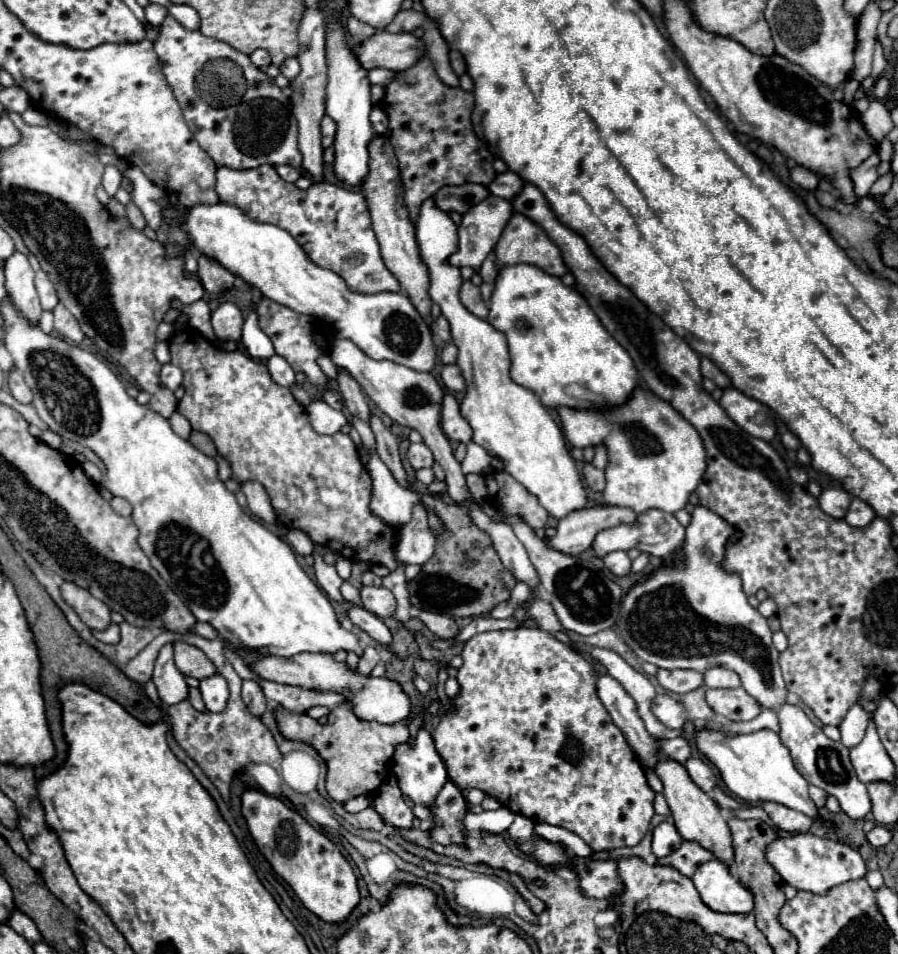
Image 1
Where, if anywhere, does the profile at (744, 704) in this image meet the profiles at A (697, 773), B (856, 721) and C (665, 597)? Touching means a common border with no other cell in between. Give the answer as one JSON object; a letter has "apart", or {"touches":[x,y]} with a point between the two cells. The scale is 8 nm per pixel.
{"A":"apart","B":"apart","C":{"touches":[751,696]}}

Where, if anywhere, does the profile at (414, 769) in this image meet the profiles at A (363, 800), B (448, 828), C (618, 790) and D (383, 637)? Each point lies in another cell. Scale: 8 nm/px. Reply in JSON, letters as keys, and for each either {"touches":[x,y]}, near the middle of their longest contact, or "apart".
{"A":"apart","B":{"touches":[438,793]},"C":{"touches":[440,757]},"D":"apart"}

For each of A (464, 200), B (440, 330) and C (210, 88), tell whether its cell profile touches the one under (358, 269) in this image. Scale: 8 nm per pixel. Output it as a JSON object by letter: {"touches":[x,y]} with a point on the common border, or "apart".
{"A":"apart","B":"apart","C":{"touches":[247,168]}}

